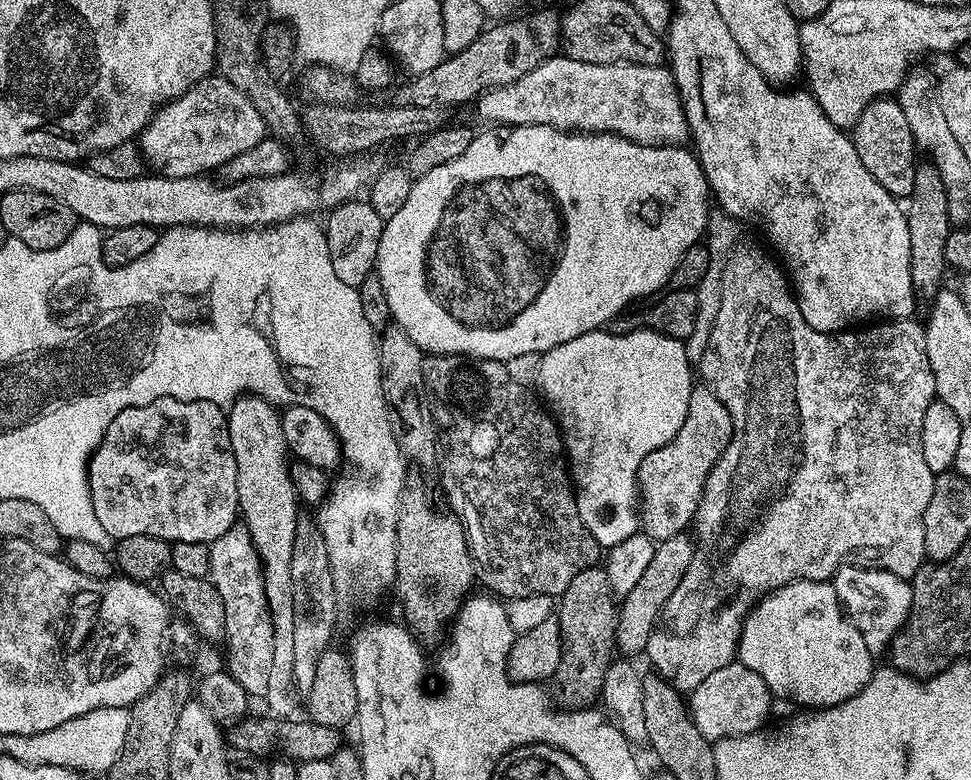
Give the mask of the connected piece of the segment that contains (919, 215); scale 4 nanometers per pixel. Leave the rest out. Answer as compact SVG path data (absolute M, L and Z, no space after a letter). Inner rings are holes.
M920 162L916 165L912 194L906 204L910 230L910 276L912 290L920 302L930 302L941 291L944 280L944 247L950 242L948 199L942 178L935 164ZM909 203L909 204L908 204Z

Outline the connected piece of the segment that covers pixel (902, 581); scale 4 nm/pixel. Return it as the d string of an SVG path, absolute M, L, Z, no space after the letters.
M855 562L845 564L830 581L841 605L852 624L862 634L866 650L873 654L889 651L892 640L908 621L912 605L912 586L903 576L890 574L884 568L861 566Z

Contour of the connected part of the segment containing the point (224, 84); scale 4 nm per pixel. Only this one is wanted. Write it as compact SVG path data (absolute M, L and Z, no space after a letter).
M209 74L176 100L161 104L138 137L145 161L157 173L170 178L186 178L218 170L230 158L246 154L266 138L262 114L254 110L250 98L219 74Z

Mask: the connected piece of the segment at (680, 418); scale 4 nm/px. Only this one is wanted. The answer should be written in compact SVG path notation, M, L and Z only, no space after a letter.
M597 330L586 334L578 334L578 338L570 338L570 342L562 342L562 346L554 346L549 352L541 355L535 387L540 388L541 393L539 392L539 395L542 397L549 413L554 417L560 435L564 437L564 450L570 465L578 514L582 518L586 530L590 530L593 538L600 543L601 549L613 548L618 542L623 542L626 538L633 536L641 527L642 523L638 511L640 485L636 482L638 472L646 458L646 454L658 450L658 446L666 446L666 442L670 442L670 438L674 438L674 434L678 434L678 430L682 430L682 422L686 422L686 410L690 410L690 394L694 387L692 372L694 376L694 364L693 361L688 359L688 349L685 341L675 340L666 334L651 330L637 330L619 334L607 330Z

